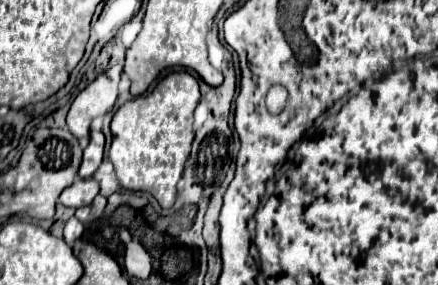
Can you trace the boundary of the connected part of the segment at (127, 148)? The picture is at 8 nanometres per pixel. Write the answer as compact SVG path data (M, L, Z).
M173 72L165 76L149 96L139 96L135 100L125 102L111 120L113 142L109 148L109 160L115 166L115 174L121 186L133 192L149 192L161 204L161 208L171 208L177 196L177 182L183 174L183 164L189 158L191 142L193 142L193 110L199 102L199 82L187 72Z

